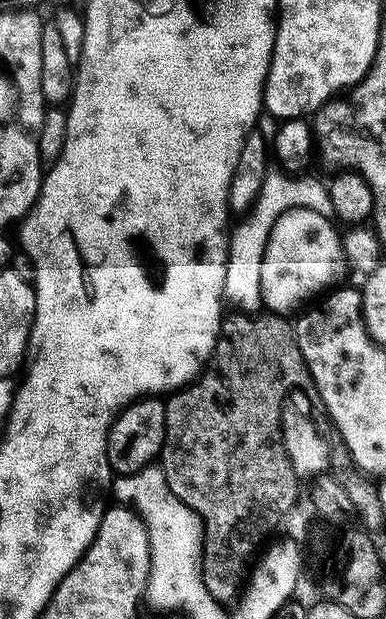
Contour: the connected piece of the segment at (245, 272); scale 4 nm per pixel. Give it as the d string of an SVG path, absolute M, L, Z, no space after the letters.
M276 170L269 171L267 178L262 182L262 190L258 194L250 213L243 217L240 226L233 232L232 240L227 241L226 255L228 261L225 266L223 299L234 304L235 309L246 314L255 314L261 311L264 299L262 298L262 262L264 251L270 238L270 230L274 230L274 222L283 212L292 208L308 208L310 211L331 213L328 189L323 183L316 180L287 180Z

